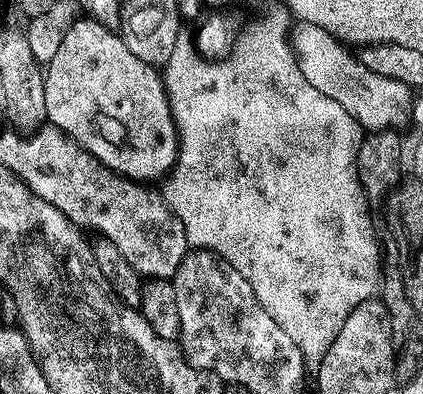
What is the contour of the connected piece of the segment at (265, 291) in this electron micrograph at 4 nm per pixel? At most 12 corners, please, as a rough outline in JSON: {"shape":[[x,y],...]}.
{"shape":[[196,45],[163,67],[191,244],[320,366],[381,285],[355,142]]}

